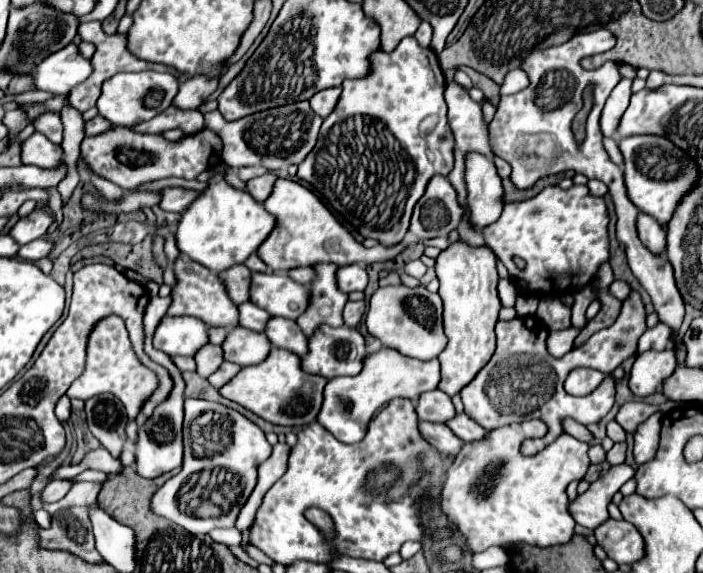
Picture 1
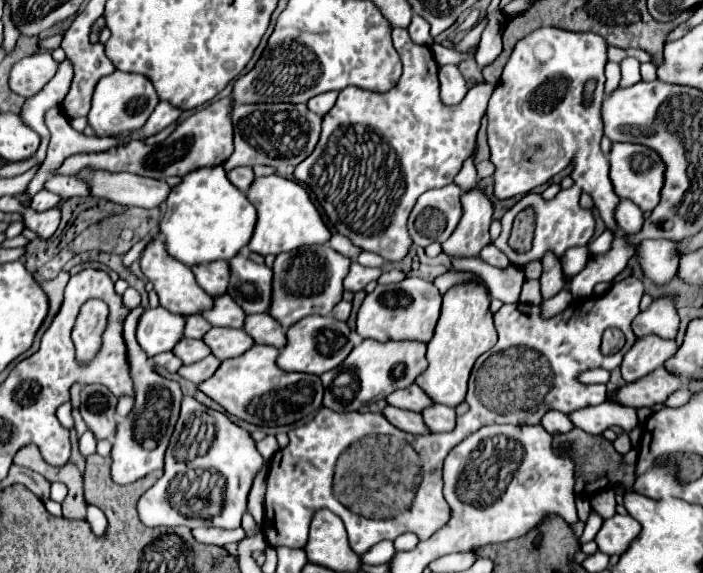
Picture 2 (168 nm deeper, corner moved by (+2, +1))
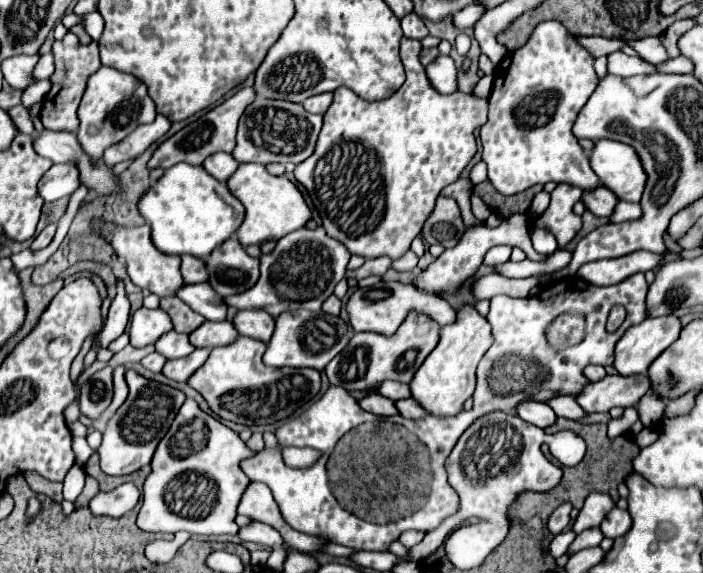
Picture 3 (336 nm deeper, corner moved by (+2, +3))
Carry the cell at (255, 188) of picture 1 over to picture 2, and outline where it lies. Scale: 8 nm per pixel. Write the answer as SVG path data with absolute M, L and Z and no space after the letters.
M237 168L237 170L227 170L227 178L229 178L229 182L235 186L235 188L239 188L241 192L247 192L247 188L251 186L251 182L253 182L253 170L251 168Z

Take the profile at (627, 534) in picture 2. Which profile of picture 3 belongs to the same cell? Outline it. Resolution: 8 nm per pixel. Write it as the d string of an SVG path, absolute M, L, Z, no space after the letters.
M613 508L607 518L601 522L601 532L605 538L611 538L615 540L617 536L623 536L629 532L631 528L631 516L627 510L619 510L619 508Z

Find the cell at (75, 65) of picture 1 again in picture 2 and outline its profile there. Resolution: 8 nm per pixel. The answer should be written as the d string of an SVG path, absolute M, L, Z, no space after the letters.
M37 52L37 54L21 58L9 72L11 92L23 98L35 96L55 76L57 66L59 64L51 58L51 54Z

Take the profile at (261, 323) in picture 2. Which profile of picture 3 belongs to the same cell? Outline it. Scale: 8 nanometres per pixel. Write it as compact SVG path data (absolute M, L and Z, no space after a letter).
M239 310L233 324L241 336L249 336L261 342L269 342L275 330L275 320L261 310Z

